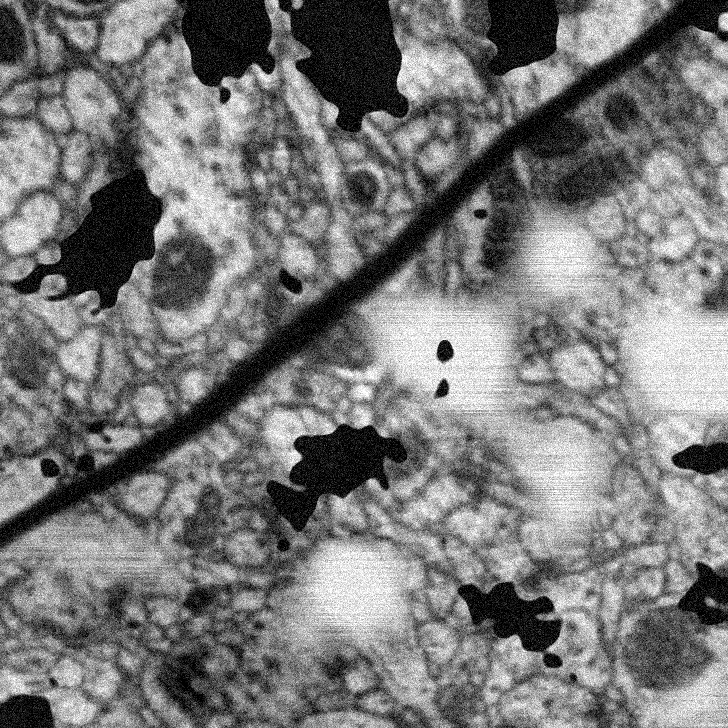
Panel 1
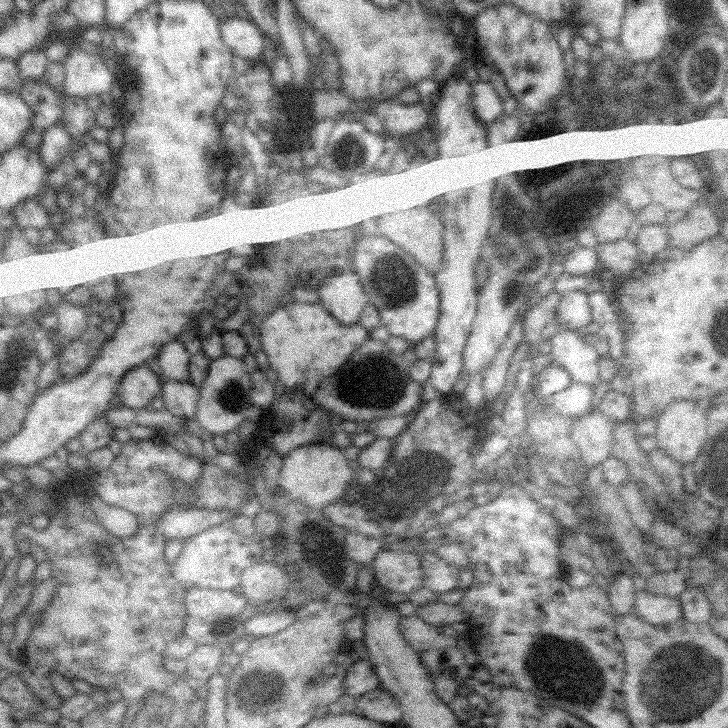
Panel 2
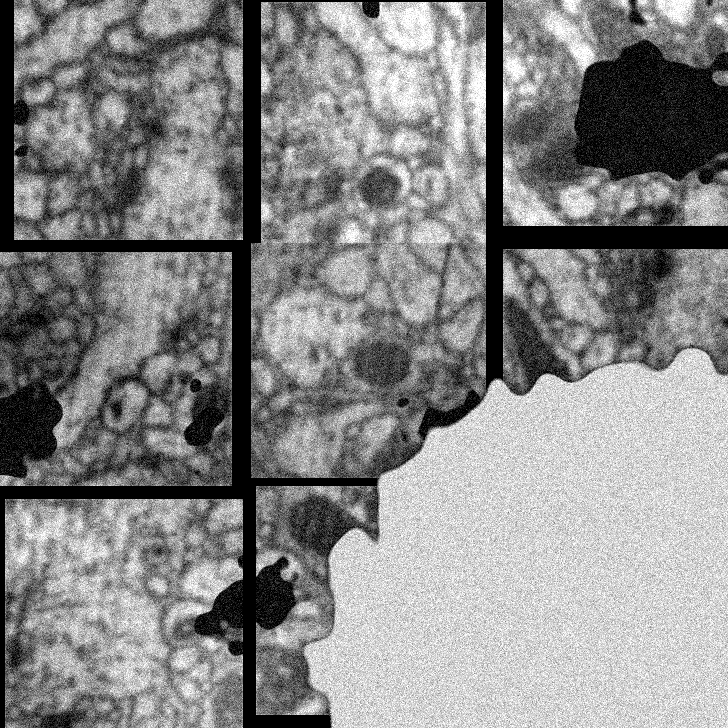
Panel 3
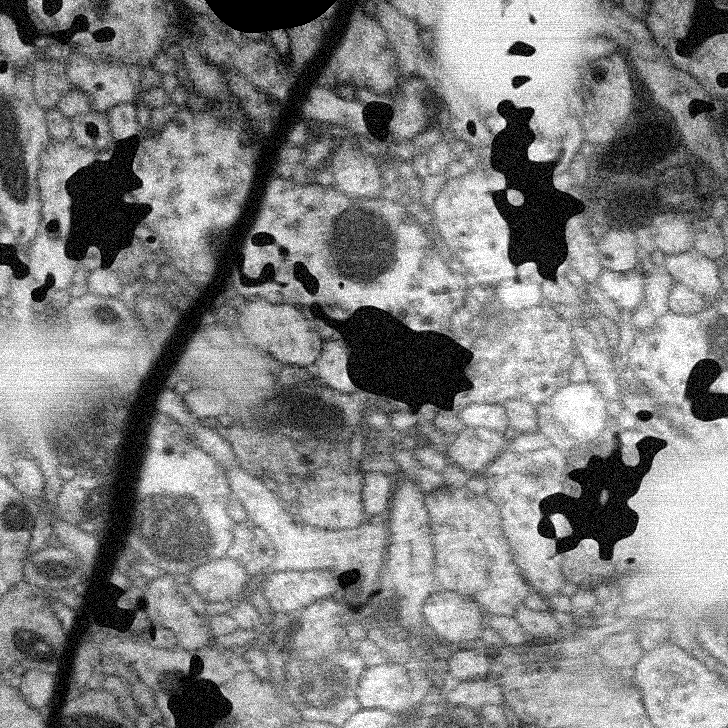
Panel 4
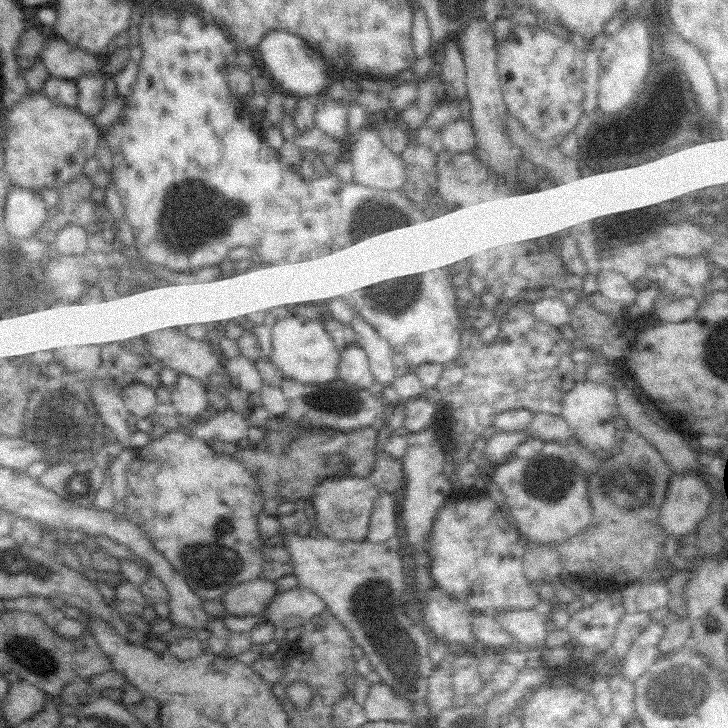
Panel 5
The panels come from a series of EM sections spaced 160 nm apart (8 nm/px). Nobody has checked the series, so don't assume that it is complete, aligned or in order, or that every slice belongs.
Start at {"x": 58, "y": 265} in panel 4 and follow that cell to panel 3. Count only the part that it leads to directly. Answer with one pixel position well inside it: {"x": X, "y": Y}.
{"x": 26, "y": 196}

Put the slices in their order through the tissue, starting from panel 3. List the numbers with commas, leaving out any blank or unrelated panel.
3, 2, 1, 5, 4

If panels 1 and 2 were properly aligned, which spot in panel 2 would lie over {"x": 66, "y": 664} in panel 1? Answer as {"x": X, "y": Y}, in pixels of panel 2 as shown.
{"x": 82, "y": 702}

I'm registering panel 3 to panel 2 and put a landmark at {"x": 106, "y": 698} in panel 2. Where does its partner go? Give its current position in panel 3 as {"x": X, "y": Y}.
{"x": 107, "y": 713}

